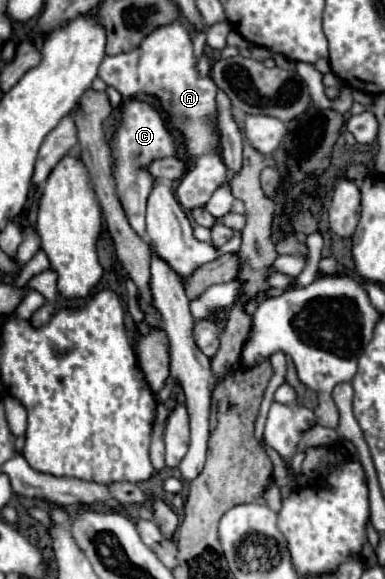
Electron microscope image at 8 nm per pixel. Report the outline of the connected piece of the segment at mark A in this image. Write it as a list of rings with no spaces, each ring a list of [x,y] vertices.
[[[174,22],[172,26],[154,30],[148,38],[144,38],[140,48],[128,54],[106,56],[98,70],[100,78],[108,86],[116,88],[124,98],[132,98],[134,94],[156,98],[170,130],[182,136],[188,162],[176,188],[176,196],[186,208],[204,208],[214,190],[228,180],[228,168],[220,158],[220,134],[214,124],[218,86],[210,76],[200,76],[196,64],[192,30],[184,22]]]

